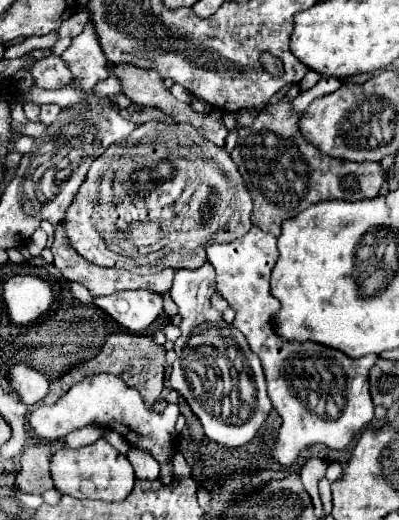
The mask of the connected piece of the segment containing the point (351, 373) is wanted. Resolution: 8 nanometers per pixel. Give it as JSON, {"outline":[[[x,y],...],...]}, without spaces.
{"outline":[[[251,227],[247,235],[231,243],[207,247],[207,259],[217,273],[217,291],[237,313],[233,327],[245,335],[251,351],[261,359],[261,365],[267,373],[265,377],[271,403],[283,417],[273,455],[281,465],[291,465],[297,459],[297,451],[305,449],[307,445],[323,443],[331,449],[345,449],[349,441],[367,427],[367,423],[373,419],[369,369],[377,361],[377,355],[351,359],[345,353],[323,345],[281,341],[281,337],[277,337],[273,331],[273,317],[281,305],[269,291],[269,277],[277,257],[277,239],[257,227]]]}

